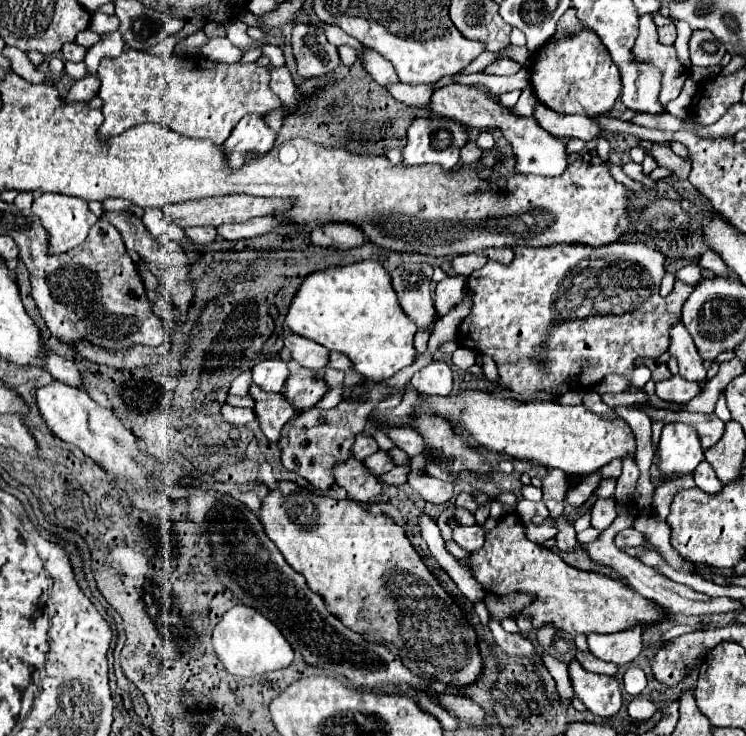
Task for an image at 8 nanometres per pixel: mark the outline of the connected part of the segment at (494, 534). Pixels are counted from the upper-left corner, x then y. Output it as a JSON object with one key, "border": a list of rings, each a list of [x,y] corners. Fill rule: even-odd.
{"border":[[[518,513],[502,515],[498,525],[486,533],[484,547],[476,553],[470,553],[466,559],[460,559],[460,563],[468,567],[486,593],[494,593],[496,597],[508,597],[516,593],[534,597],[532,603],[516,615],[530,617],[532,627],[552,623],[572,635],[616,633],[634,627],[636,623],[656,623],[666,613],[662,607],[656,607],[652,601],[640,597],[628,585],[594,571],[576,569],[568,565],[556,551],[546,551],[546,547],[532,543],[524,533]]]}

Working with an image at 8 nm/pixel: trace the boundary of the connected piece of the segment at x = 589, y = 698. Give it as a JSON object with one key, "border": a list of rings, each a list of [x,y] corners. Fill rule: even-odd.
{"border":[[[578,659],[568,663],[568,671],[576,697],[586,705],[590,713],[600,717],[612,717],[618,713],[622,705],[622,693],[614,677],[590,673],[580,665]]]}

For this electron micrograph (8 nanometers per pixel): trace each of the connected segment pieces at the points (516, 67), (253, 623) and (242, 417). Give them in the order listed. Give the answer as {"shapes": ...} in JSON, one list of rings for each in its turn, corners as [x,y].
{"shapes":[[[[502,57],[502,59],[494,61],[492,65],[488,65],[488,67],[486,67],[486,73],[492,73],[492,75],[514,75],[514,73],[518,73],[520,69],[522,69],[520,63],[512,61],[512,59],[508,59],[508,57]]],[[[242,603],[234,605],[222,615],[220,623],[212,631],[212,645],[224,669],[238,677],[254,677],[278,671],[288,667],[294,659],[294,651],[292,647],[288,647],[288,641],[280,635],[278,627],[274,623],[268,623],[264,615],[252,611],[252,607],[246,607]]],[[[228,403],[222,407],[222,415],[228,423],[232,425],[238,425],[238,427],[244,427],[252,421],[256,421],[256,413],[252,409],[240,409],[240,407],[230,407]]]]}

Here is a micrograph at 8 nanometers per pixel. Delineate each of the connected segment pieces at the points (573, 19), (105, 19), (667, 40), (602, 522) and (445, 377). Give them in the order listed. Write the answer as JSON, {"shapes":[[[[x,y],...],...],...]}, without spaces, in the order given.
{"shapes":[[[[570,7],[570,9],[560,17],[560,21],[558,21],[558,25],[556,25],[556,33],[554,33],[552,41],[554,41],[554,43],[558,43],[560,39],[570,37],[570,35],[574,35],[574,33],[578,33],[578,31],[582,31],[582,29],[584,29],[584,23],[576,17],[576,11]]],[[[94,13],[92,21],[90,21],[90,29],[96,31],[98,35],[106,35],[118,29],[118,19],[114,15],[102,15],[102,13]]],[[[674,25],[658,27],[658,37],[660,37],[660,43],[664,43],[664,45],[672,45],[672,43],[676,41],[676,27],[674,27]]],[[[614,497],[598,499],[592,507],[592,527],[598,531],[604,531],[614,519],[616,519],[616,501]]],[[[432,361],[412,375],[410,385],[424,395],[448,395],[452,391],[452,371],[444,361]]]]}

